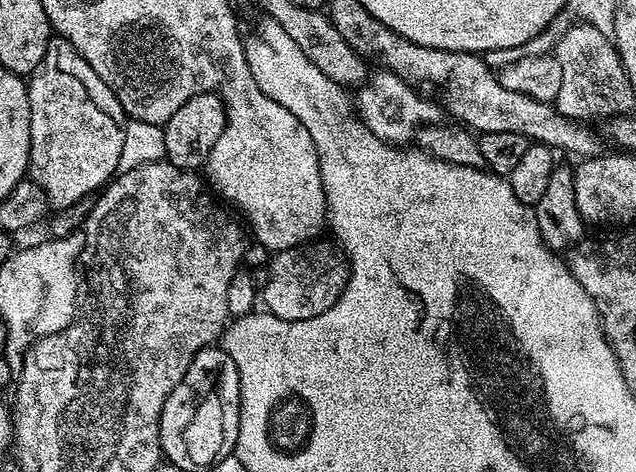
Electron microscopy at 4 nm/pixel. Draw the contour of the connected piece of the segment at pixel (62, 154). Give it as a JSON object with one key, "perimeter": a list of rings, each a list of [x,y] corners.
{"perimeter":[[[61,37],[55,38],[48,45],[48,49],[44,53],[44,61],[38,66],[38,70],[28,79],[28,90],[30,92],[30,165],[28,168],[29,178],[40,185],[40,189],[46,194],[46,202],[51,208],[54,207],[70,207],[73,203],[81,201],[85,195],[93,196],[99,189],[105,188],[106,184],[114,178],[118,171],[118,162],[120,161],[120,155],[84,155],[84,149],[78,149],[78,139],[70,139],[70,129],[54,129],[54,119],[48,121],[44,119],[44,105],[42,101],[46,101],[46,85],[48,85],[48,93],[50,93],[50,77],[54,75],[54,69],[56,67],[64,67],[68,71],[80,71],[82,77],[88,81],[90,89],[94,91],[94,99],[100,107],[106,107],[106,113],[112,115],[116,121],[128,121],[128,116],[125,111],[122,110],[120,101],[114,95],[114,90],[108,85],[104,85],[104,81],[96,73],[96,69],[92,69],[92,65],[88,65],[88,61],[84,61],[84,57],[80,57],[80,53],[74,46],[69,43],[67,39]]]}

